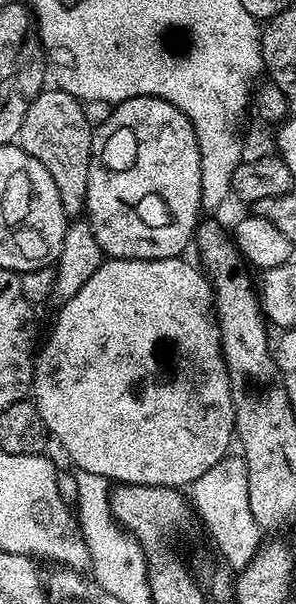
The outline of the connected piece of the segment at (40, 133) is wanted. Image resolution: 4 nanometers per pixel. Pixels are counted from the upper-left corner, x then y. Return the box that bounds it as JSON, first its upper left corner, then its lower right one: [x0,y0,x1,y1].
[17,87,92,219]

